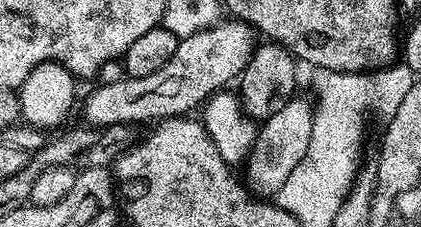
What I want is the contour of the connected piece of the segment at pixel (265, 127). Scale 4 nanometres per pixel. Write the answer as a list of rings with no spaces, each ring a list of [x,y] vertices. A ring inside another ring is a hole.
[[[294,98],[287,102],[287,106],[283,106],[283,110],[279,110],[279,114],[271,114],[271,118],[267,118],[258,127],[257,137],[249,150],[247,163],[244,165],[245,172],[249,175],[248,187],[258,197],[276,197],[283,182],[291,178],[291,170],[295,170],[295,166],[298,166],[299,162],[303,161],[303,156],[307,154],[312,125],[313,104],[310,101]]]

